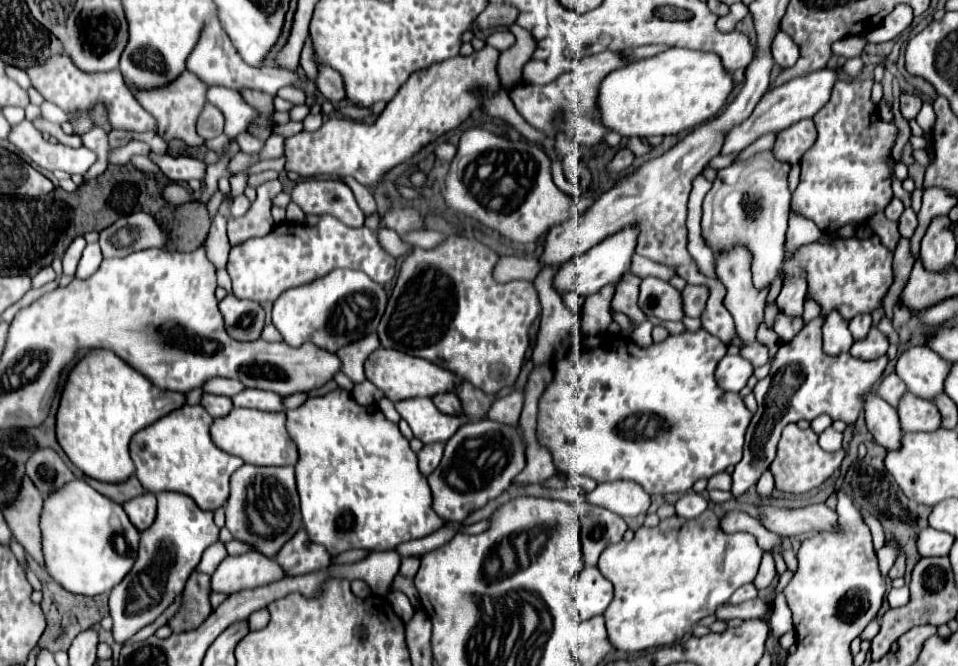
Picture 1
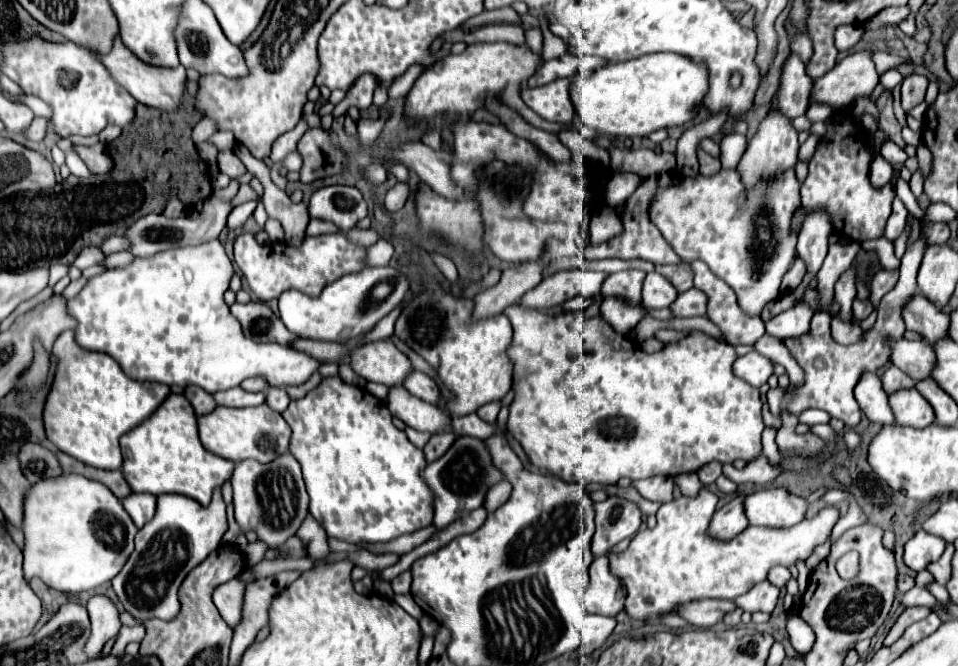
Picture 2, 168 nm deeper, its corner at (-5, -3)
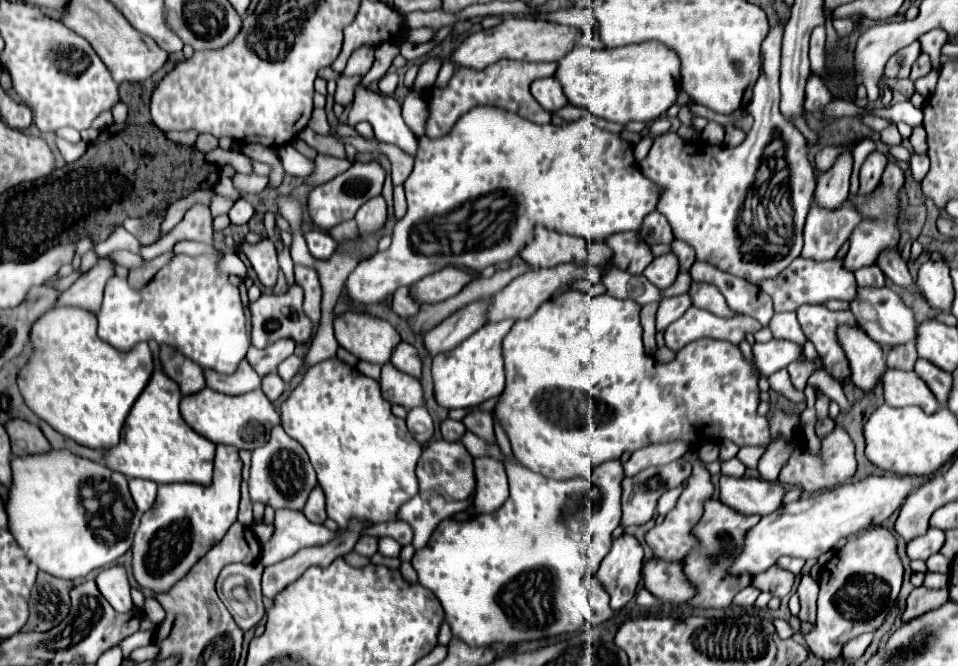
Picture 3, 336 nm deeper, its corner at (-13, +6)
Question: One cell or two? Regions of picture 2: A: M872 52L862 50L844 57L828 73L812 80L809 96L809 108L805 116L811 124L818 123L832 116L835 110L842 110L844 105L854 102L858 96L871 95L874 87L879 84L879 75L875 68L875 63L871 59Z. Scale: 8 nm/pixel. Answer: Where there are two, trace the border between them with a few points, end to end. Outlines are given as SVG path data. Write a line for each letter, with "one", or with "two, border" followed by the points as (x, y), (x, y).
A: two, border (809, 105), (812, 103), (823, 103), (828, 104), (834, 110)

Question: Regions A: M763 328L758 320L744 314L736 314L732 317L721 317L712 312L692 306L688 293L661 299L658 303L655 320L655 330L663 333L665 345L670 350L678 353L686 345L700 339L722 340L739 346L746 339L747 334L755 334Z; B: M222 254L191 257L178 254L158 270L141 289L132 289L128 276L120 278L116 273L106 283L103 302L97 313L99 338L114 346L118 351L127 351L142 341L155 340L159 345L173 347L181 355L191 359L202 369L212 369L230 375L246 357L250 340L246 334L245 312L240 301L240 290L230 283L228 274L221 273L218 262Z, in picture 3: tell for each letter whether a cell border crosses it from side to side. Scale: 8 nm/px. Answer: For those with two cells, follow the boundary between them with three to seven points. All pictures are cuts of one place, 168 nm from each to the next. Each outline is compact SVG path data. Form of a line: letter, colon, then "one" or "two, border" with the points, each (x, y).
A: two, border (691, 305), (677, 319), (663, 332)
B: one

